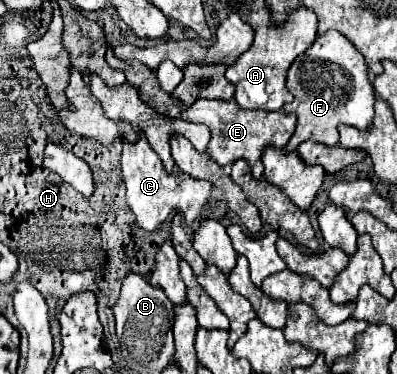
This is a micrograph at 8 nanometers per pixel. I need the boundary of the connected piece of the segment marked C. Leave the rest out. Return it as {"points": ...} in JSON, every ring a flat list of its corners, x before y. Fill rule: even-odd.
{"points":[[141,132,135,144,123,142,121,170,123,170,123,180,127,186,127,202,137,218,137,224,149,232,157,230,173,210,181,212,185,216,185,222,191,226,201,216,203,206,211,192,211,184,205,180,189,178,189,174,181,174,181,172,163,170,161,158,153,152,153,148,149,146,147,138]]}

